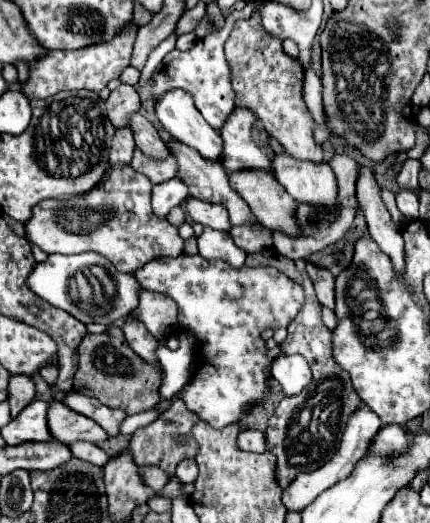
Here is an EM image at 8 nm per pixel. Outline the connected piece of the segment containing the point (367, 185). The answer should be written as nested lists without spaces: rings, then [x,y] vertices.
[[[368,166],[360,168],[360,180],[356,186],[358,194],[358,204],[360,210],[364,212],[364,218],[368,222],[368,230],[372,240],[380,246],[384,254],[390,256],[392,266],[396,276],[400,278],[404,274],[404,240],[398,224],[390,218],[382,198],[380,198],[380,188],[372,176],[372,170]]]

